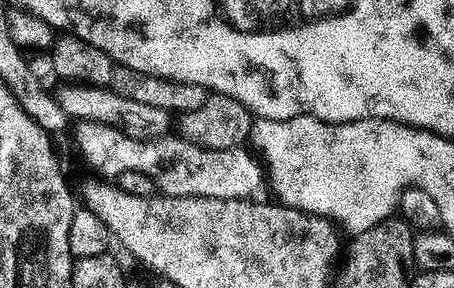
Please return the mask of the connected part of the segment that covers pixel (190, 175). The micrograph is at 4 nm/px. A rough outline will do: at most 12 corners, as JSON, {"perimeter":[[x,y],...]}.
{"perimeter":[[138,139],[136,155],[81,155],[102,177],[144,173],[172,197],[249,199],[264,168],[239,145]]}

